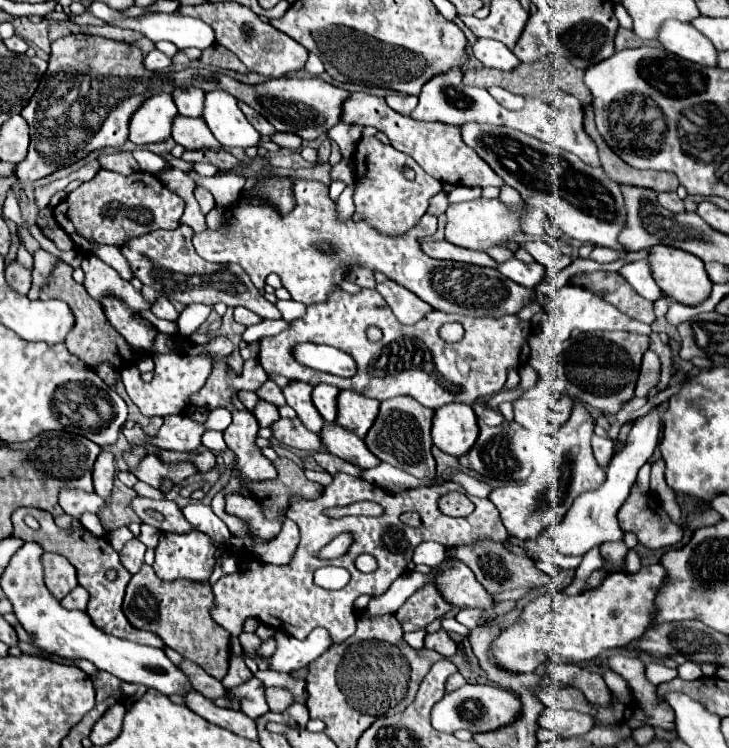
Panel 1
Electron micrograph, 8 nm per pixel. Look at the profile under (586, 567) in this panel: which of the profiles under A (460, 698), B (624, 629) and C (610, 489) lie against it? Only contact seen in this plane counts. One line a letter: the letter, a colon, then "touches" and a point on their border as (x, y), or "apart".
A: apart
B: touches (569, 595)
C: touches (590, 549)

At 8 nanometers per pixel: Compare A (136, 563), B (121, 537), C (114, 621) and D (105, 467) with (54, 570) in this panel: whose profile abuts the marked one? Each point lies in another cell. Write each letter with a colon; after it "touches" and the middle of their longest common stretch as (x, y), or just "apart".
A: apart
B: apart
C: touches (68, 562)
D: apart

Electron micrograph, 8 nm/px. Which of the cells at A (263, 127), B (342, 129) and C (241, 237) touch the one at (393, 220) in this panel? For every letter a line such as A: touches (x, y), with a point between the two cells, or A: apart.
A: apart
B: touches (354, 146)
C: touches (398, 234)

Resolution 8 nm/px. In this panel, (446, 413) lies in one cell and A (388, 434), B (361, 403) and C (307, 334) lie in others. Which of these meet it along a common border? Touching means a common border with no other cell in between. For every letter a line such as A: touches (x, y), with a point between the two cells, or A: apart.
A: touches (430, 428)
B: apart
C: touches (452, 402)

